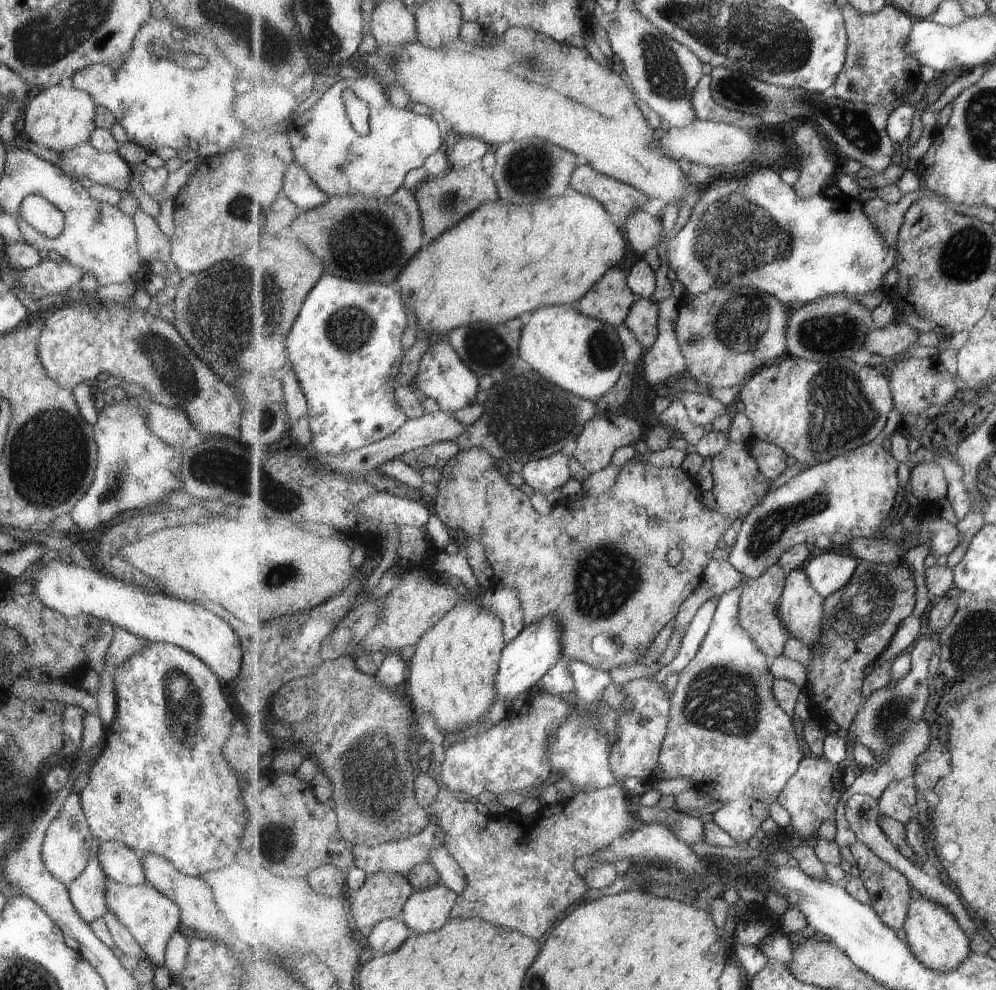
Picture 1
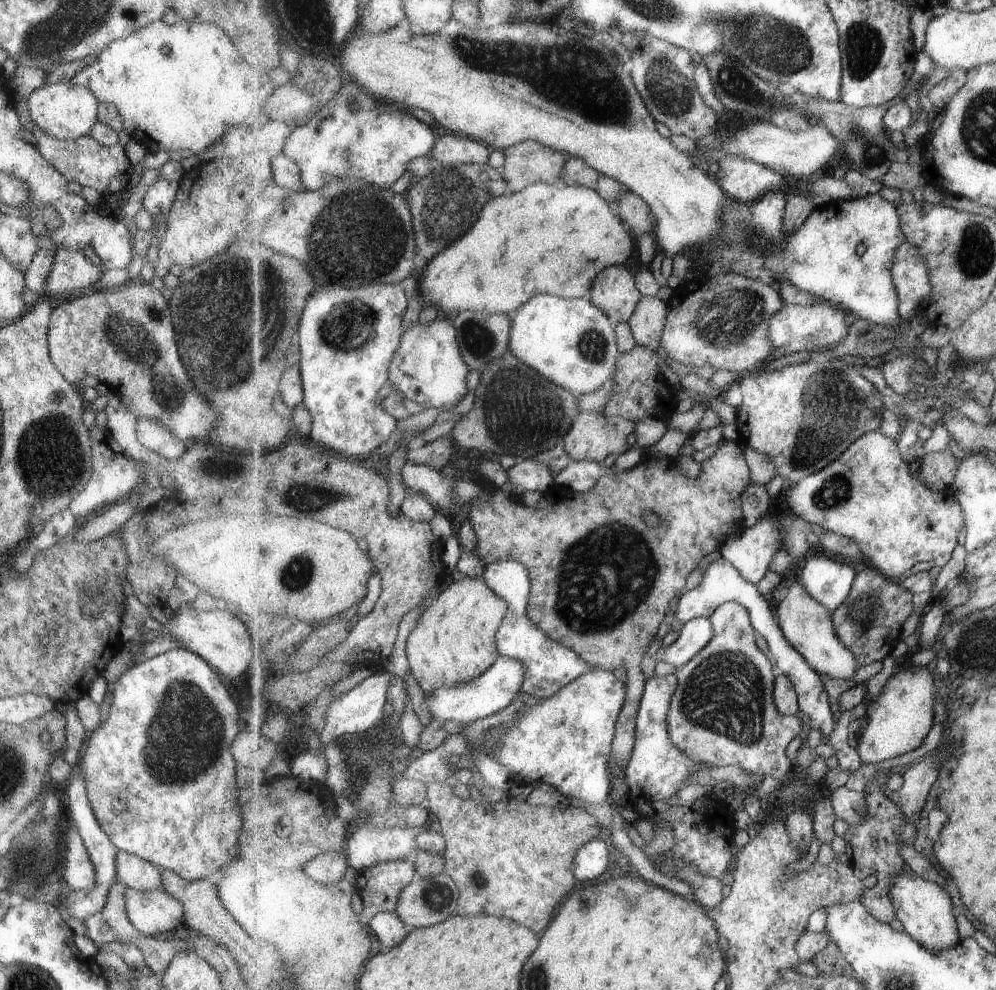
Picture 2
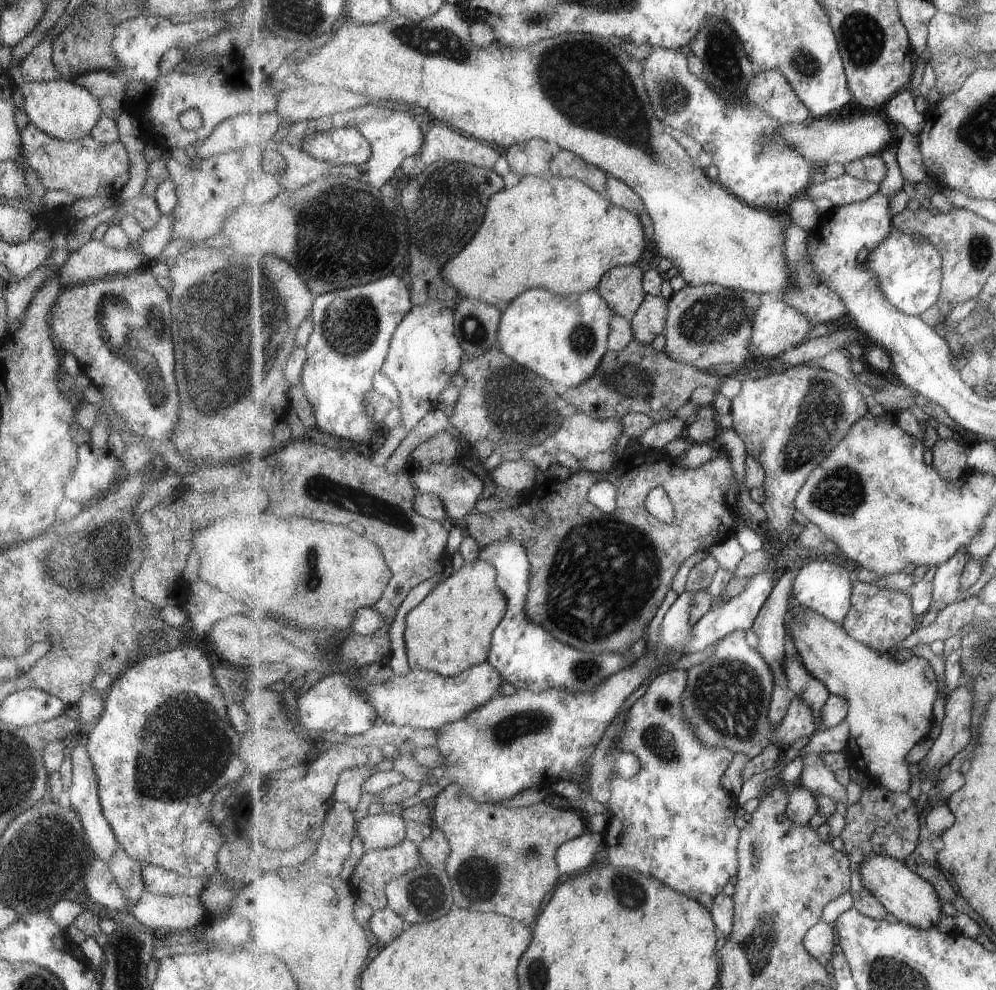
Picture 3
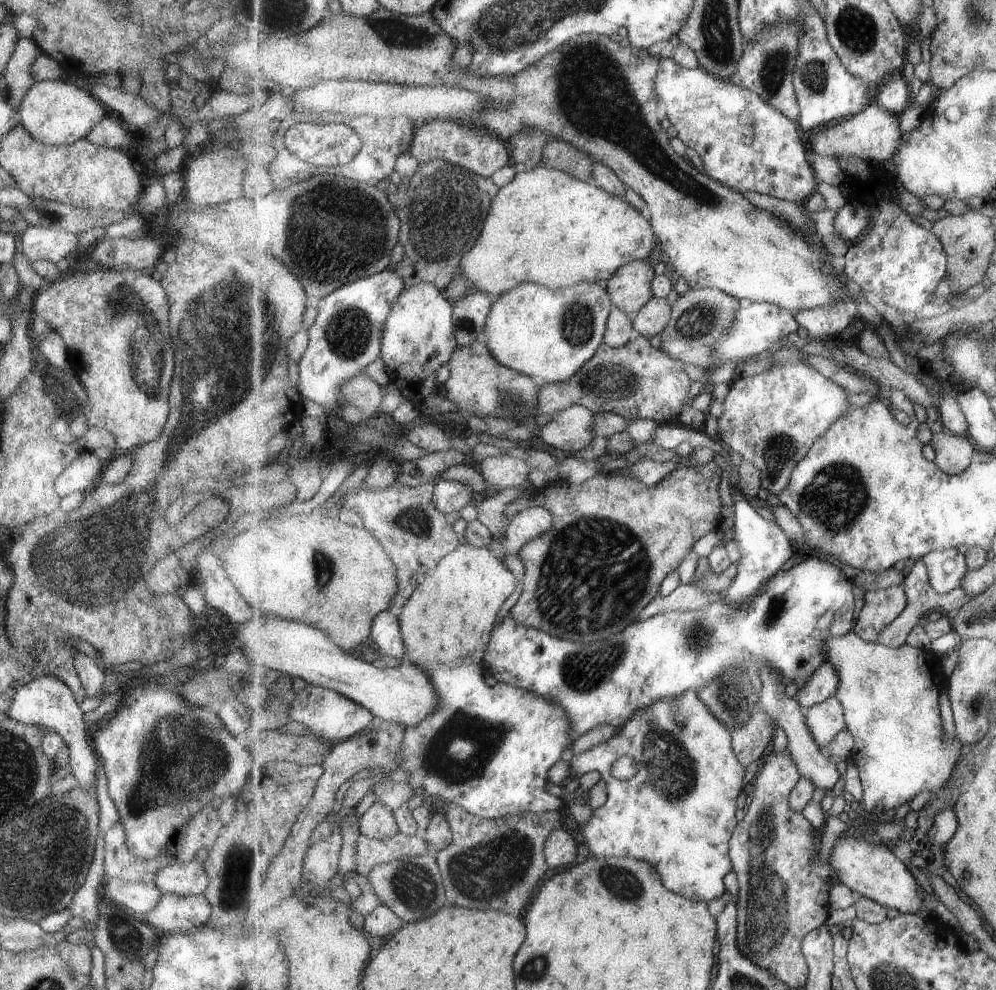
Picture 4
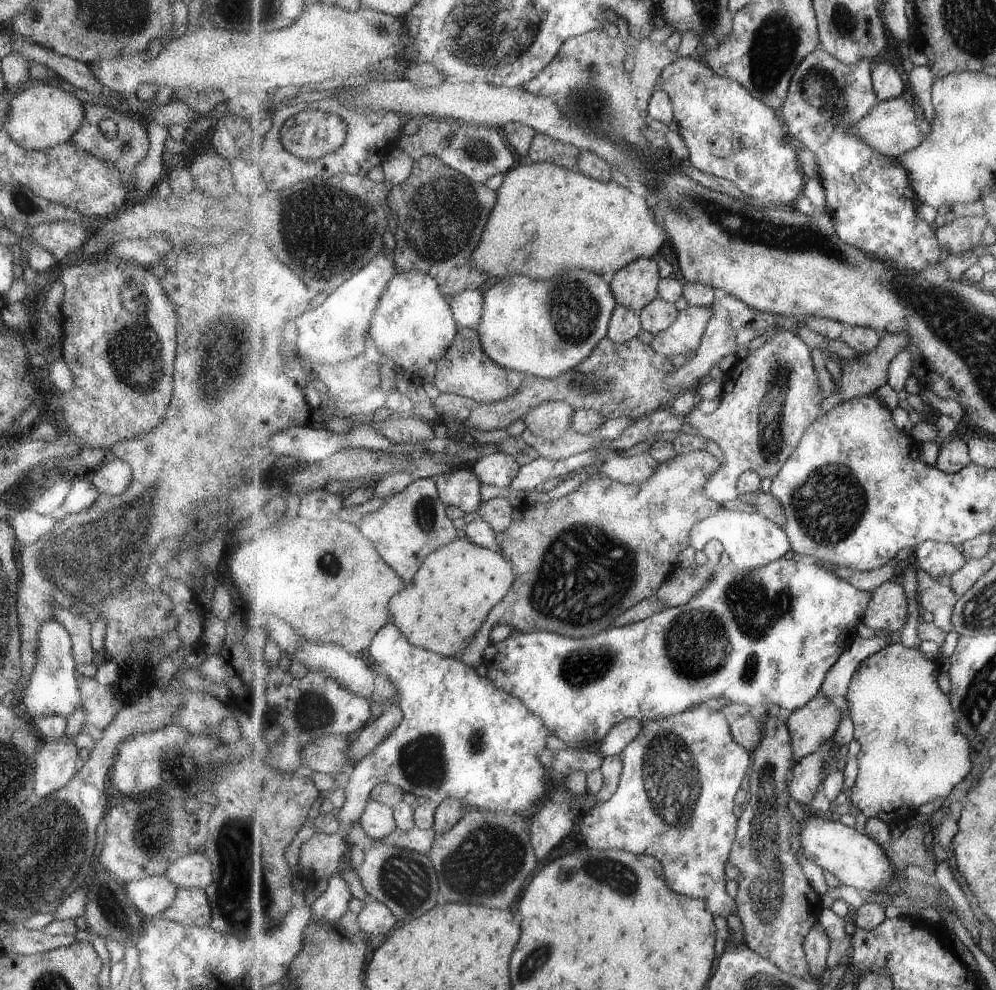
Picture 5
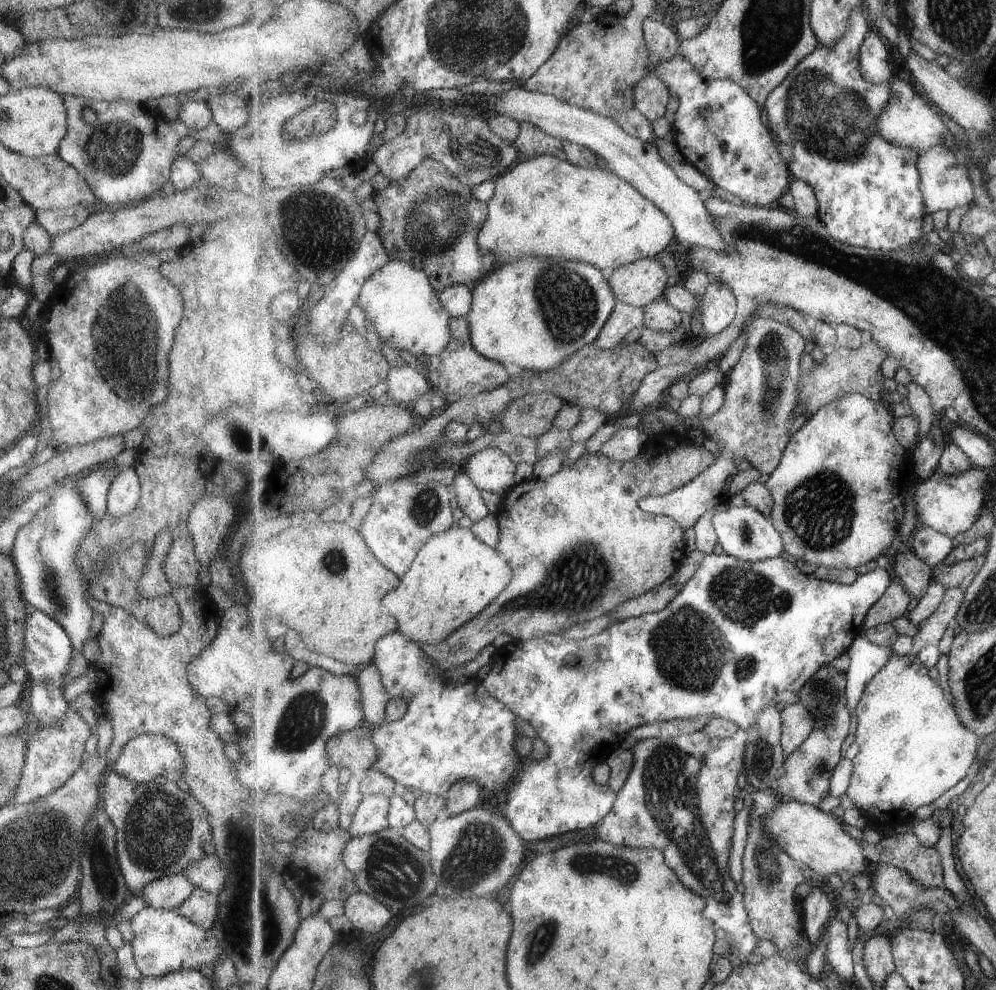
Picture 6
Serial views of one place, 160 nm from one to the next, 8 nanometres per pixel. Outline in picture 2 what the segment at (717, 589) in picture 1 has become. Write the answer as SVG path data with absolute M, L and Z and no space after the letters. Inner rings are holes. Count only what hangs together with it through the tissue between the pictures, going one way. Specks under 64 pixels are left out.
M725 557L714 560L704 572L701 584L697 588L685 592L677 605L677 612L673 619L674 624L684 625L695 617L710 618L710 616L722 605L729 601L741 603L748 608L757 636L759 650L773 662L779 674L787 675L795 685L798 694L800 710L807 713L812 720L815 729L818 729L827 740L836 729L835 716L831 712L829 696L823 686L823 680L819 673L810 665L810 662L787 640L783 629L775 620L773 610L765 596L759 592L758 586L749 582L741 571Z

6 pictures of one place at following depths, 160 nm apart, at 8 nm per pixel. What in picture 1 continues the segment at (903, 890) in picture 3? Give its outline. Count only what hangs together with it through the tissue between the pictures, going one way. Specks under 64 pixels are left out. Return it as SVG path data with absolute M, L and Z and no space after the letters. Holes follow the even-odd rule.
M916 894L911 903L904 926L905 940L916 957L931 970L950 973L959 968L972 953L971 940L960 922L945 908L921 894Z

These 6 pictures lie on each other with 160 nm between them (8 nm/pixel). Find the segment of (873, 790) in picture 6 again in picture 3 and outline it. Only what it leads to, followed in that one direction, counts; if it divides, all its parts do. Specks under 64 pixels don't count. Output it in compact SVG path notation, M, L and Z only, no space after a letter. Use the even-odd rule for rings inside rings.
M795 605L790 609L786 624L788 638L809 672L824 682L831 694L845 697L849 701L850 711L846 719L850 724L850 744L843 750L848 764L856 766L867 780L875 784L898 793L909 792L911 772L905 758L917 742L928 738L933 728L933 704L940 693L933 666L926 659L914 655L904 662L895 662L892 660L893 655L880 655L849 636L841 624L803 605Z

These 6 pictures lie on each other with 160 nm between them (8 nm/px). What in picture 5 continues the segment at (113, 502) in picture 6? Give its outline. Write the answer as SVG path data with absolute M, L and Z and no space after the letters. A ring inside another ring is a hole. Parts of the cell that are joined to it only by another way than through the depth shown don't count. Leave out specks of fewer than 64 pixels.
M115 457L111 462L101 463L99 470L91 478L91 484L99 493L118 495L126 489L131 475L130 466L126 461Z

